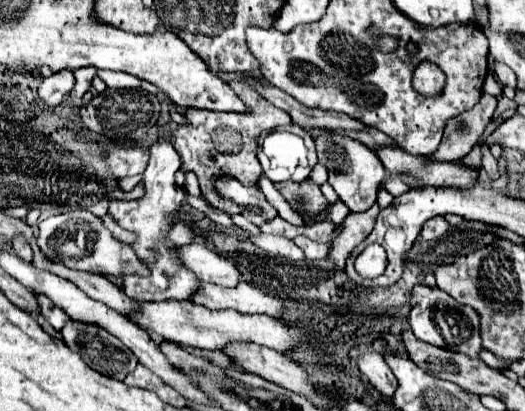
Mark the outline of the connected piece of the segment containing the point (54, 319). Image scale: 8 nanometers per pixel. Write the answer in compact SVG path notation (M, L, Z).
M38 295L38 303L40 303L40 307L42 307L42 315L46 317L46 321L48 321L56 331L60 331L60 329L66 325L66 321L70 319L62 309L54 307L46 297Z

